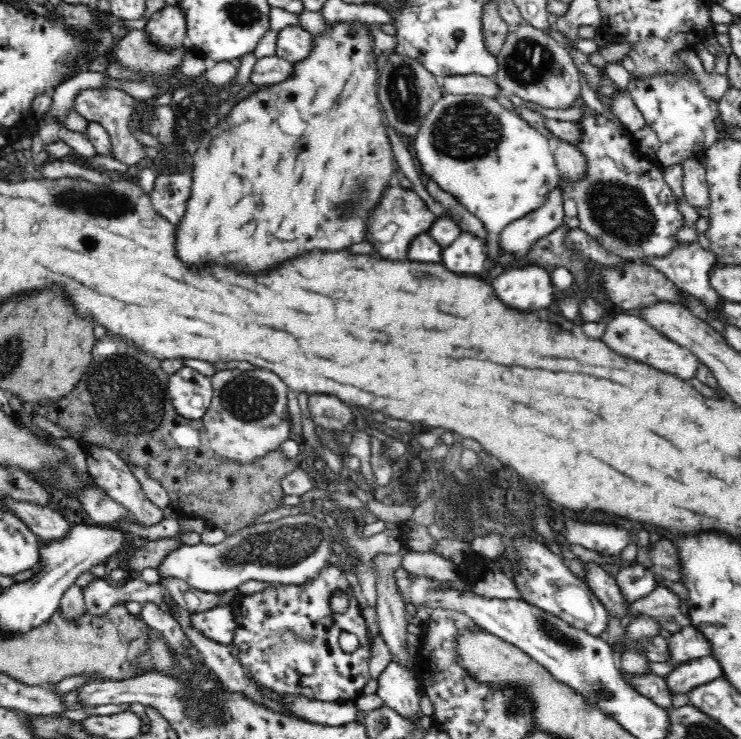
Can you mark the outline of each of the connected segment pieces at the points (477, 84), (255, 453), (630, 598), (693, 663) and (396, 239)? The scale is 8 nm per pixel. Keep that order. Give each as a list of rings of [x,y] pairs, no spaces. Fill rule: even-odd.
[[[480,75],[445,76],[440,81],[445,93],[456,96],[476,94],[496,98],[501,94],[494,80]]]
[[[220,370],[212,376],[214,396],[202,418],[211,449],[239,463],[248,463],[262,455],[279,450],[279,446],[294,437],[290,431],[288,392],[282,378],[270,370]]]
[[[649,564],[633,565],[619,568],[614,574],[615,581],[619,586],[624,602],[633,603],[638,599],[648,596],[656,587],[656,577],[658,577]]]
[[[714,655],[695,658],[678,665],[666,676],[672,694],[687,694],[687,690],[699,684],[724,677],[722,663]]]
[[[392,182],[383,188],[379,201],[369,212],[363,240],[371,244],[372,256],[394,262],[405,262],[409,260],[410,244],[422,234],[428,233],[438,218],[439,216],[430,210],[414,189],[406,189]]]

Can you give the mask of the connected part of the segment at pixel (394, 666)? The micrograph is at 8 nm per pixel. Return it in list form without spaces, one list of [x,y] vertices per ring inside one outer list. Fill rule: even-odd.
[[[392,660],[377,681],[376,693],[383,705],[406,717],[413,717],[420,710],[419,682],[410,667]]]

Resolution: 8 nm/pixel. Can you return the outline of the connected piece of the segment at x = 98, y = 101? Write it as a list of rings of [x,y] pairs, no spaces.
[[[116,88],[84,89],[78,92],[74,100],[76,112],[84,116],[86,120],[99,122],[108,132],[112,144],[111,156],[127,165],[138,164],[146,158],[146,146],[140,144],[140,140],[130,133],[128,121],[134,112],[137,100],[126,92]]]

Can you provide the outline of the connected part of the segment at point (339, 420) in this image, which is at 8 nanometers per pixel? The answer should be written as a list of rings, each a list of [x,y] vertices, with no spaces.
[[[312,394],[308,398],[308,410],[316,424],[331,432],[340,433],[353,424],[350,407],[336,396]]]

